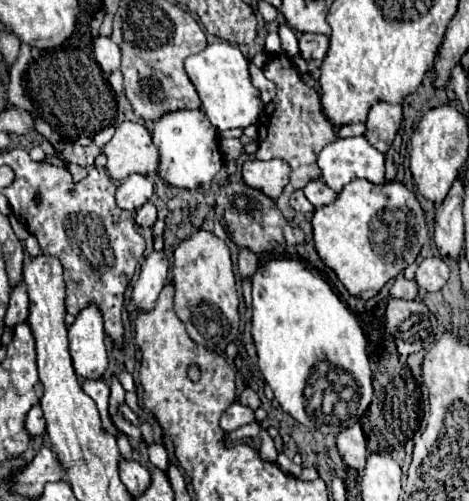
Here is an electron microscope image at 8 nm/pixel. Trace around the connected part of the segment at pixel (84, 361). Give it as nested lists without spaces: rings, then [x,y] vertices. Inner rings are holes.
[[[88,303],[68,327],[70,339],[70,355],[74,363],[74,371],[86,379],[98,379],[106,367],[106,345],[104,345],[104,321],[100,307],[96,303]]]

